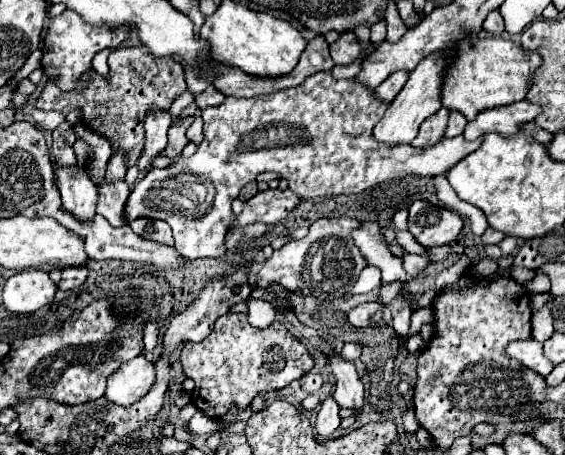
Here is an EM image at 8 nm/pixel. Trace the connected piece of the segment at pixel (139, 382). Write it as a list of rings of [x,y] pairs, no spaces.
[[[139,355],[109,375],[105,399],[113,401],[115,405],[129,407],[151,389],[153,379],[155,379],[153,363]]]

